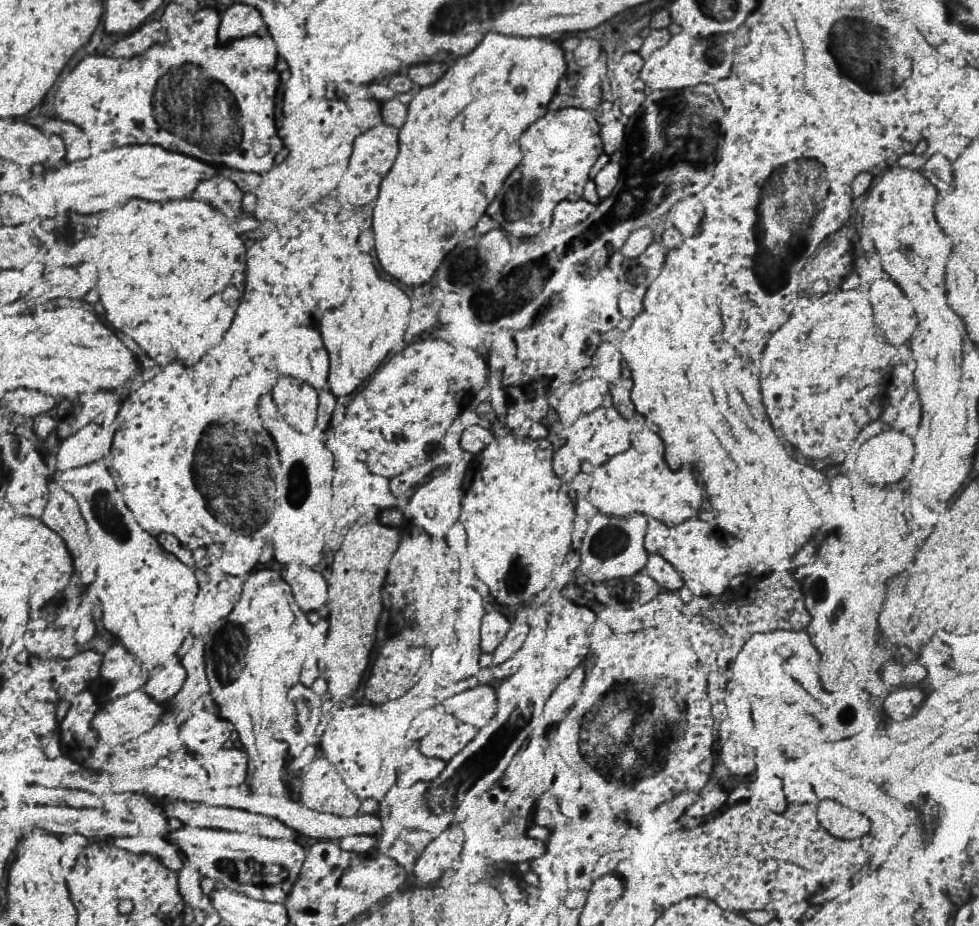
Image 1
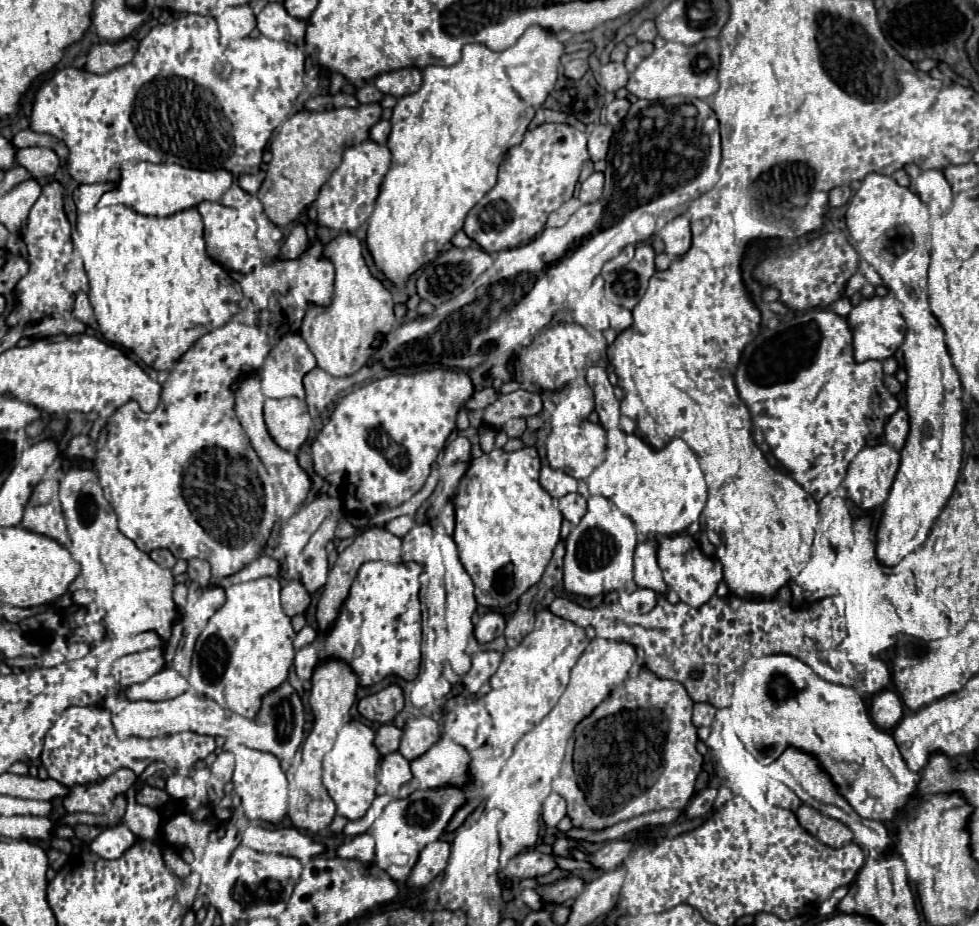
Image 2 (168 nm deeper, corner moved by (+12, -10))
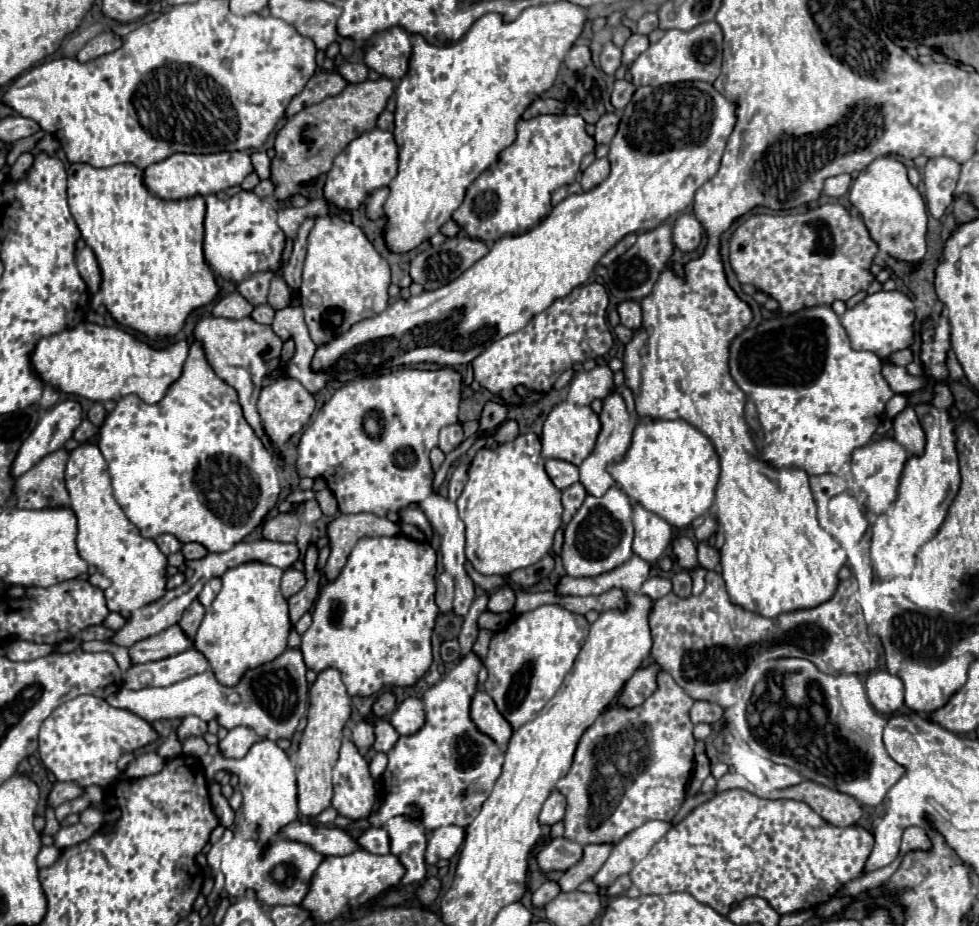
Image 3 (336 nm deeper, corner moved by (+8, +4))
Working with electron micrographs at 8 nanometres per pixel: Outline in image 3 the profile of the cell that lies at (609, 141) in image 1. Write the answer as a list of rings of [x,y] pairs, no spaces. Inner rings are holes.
[[[603,114],[599,118],[599,122],[595,124],[595,142],[597,144],[609,144],[617,132],[617,126],[619,126],[617,114]]]

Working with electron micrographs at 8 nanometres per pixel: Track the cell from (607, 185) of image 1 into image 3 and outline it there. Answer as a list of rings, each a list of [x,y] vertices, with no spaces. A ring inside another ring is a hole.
[[[597,158],[581,176],[581,188],[589,190],[595,188],[597,184],[601,184],[601,180],[605,180],[605,176],[609,176],[609,160],[607,158]]]

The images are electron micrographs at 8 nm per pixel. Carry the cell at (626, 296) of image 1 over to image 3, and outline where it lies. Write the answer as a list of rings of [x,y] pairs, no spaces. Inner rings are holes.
[[[625,300],[619,304],[619,316],[621,316],[621,324],[637,330],[641,326],[641,306],[637,300]]]

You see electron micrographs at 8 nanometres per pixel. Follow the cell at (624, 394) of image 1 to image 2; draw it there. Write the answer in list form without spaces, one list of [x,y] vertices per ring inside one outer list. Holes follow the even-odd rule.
[[[618,427],[605,430],[607,450],[605,462],[599,464],[585,480],[589,496],[605,496],[641,530],[643,536],[665,534],[675,536],[693,524],[705,502],[707,488],[695,452],[679,438],[671,440],[663,450],[653,450],[635,434],[625,434]]]

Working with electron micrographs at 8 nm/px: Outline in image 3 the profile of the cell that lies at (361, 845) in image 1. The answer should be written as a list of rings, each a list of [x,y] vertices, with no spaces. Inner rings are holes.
[[[369,828],[361,838],[359,844],[363,850],[371,854],[389,854],[389,834],[385,828]]]

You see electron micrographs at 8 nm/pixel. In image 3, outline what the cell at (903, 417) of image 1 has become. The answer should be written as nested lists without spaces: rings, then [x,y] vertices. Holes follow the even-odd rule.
[[[905,408],[895,420],[893,420],[893,434],[895,440],[913,456],[921,456],[925,450],[925,432],[917,420],[917,414],[913,408]]]

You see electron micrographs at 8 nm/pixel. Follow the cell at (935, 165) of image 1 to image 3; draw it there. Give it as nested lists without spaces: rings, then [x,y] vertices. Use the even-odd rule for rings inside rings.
[[[933,158],[927,162],[923,172],[927,210],[933,218],[941,218],[953,204],[953,192],[959,178],[961,166],[951,158]]]

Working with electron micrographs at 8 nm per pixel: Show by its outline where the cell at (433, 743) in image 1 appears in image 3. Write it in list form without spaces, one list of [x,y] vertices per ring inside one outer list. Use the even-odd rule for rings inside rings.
[[[407,698],[403,700],[397,710],[391,714],[389,724],[393,724],[393,728],[407,736],[407,734],[415,734],[423,724],[425,724],[425,708],[423,702],[419,698]]]

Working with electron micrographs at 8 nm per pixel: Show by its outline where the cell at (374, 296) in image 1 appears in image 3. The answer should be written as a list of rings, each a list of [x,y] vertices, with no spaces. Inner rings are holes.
[[[339,216],[315,218],[315,224],[307,236],[307,258],[305,258],[303,284],[301,284],[301,306],[305,310],[305,322],[315,344],[325,344],[341,336],[343,332],[347,332],[355,322],[383,312],[389,300],[389,294],[387,294],[389,282],[391,282],[389,264],[377,254],[377,250],[365,238],[361,228],[341,220]]]

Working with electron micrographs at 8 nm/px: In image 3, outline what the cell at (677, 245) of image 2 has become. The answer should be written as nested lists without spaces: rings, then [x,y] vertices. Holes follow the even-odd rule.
[[[681,214],[673,224],[673,242],[681,252],[693,252],[703,240],[701,222],[693,214]]]

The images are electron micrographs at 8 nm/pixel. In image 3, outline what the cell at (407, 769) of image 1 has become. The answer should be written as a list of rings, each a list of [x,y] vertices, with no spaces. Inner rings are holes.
[[[365,718],[365,720],[369,724],[373,724],[373,728],[375,728],[375,744],[373,744],[373,748],[377,752],[387,752],[399,738],[395,728],[387,720],[371,720],[371,718]]]

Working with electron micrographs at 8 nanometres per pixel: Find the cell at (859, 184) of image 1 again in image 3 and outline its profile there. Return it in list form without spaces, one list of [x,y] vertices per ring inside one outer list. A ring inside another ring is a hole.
[[[839,174],[833,178],[827,178],[823,184],[823,194],[831,196],[831,198],[839,198],[843,196],[851,186],[851,176],[849,174]]]

